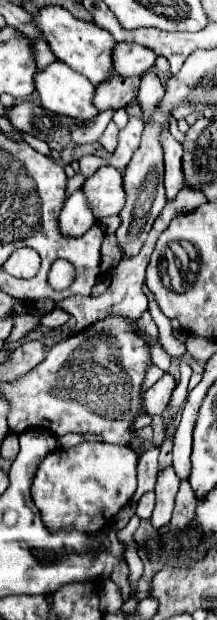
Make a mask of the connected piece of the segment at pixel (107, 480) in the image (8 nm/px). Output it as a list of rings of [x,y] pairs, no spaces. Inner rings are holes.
[[[83,441],[71,449],[57,449],[53,453],[49,453],[41,463],[39,469],[35,473],[33,485],[31,485],[31,495],[33,495],[33,503],[35,507],[41,511],[41,519],[47,525],[47,529],[53,531],[71,531],[77,529],[81,533],[99,533],[103,527],[107,527],[115,515],[119,513],[119,509],[131,501],[135,489],[137,489],[137,453],[129,447],[123,445],[111,445],[111,443],[91,443],[91,441]],[[85,493],[95,493],[97,501],[93,505],[93,501],[85,501]]]

